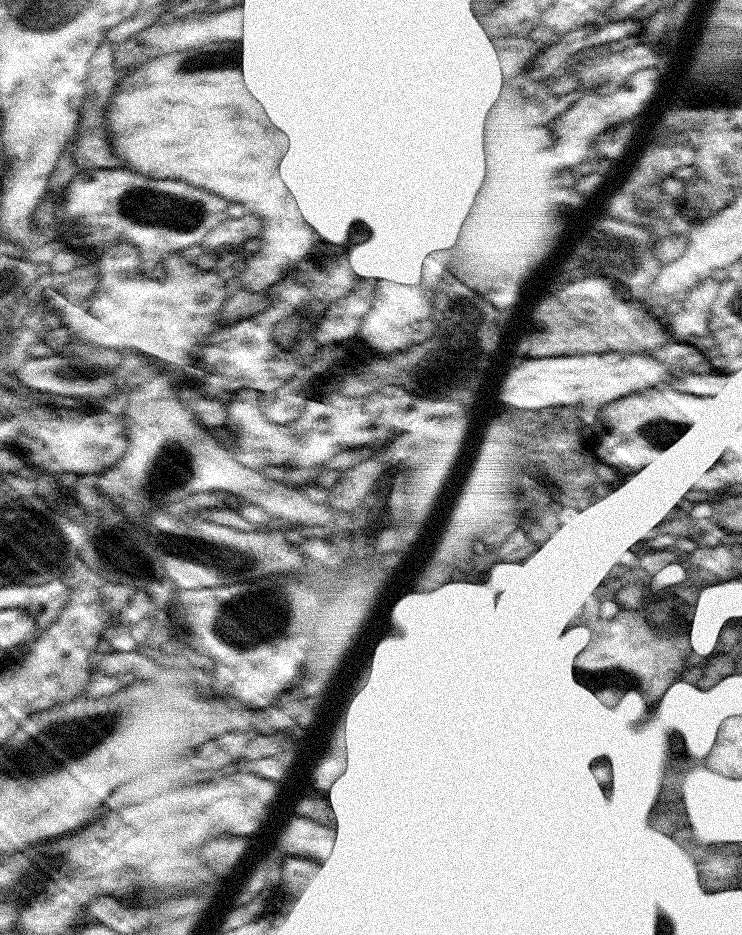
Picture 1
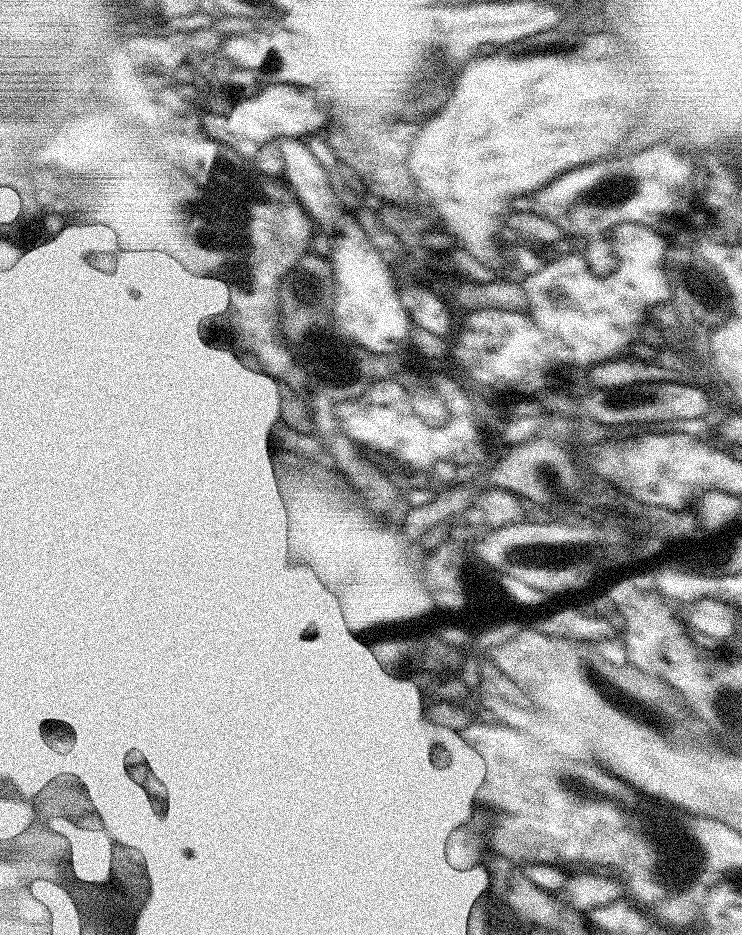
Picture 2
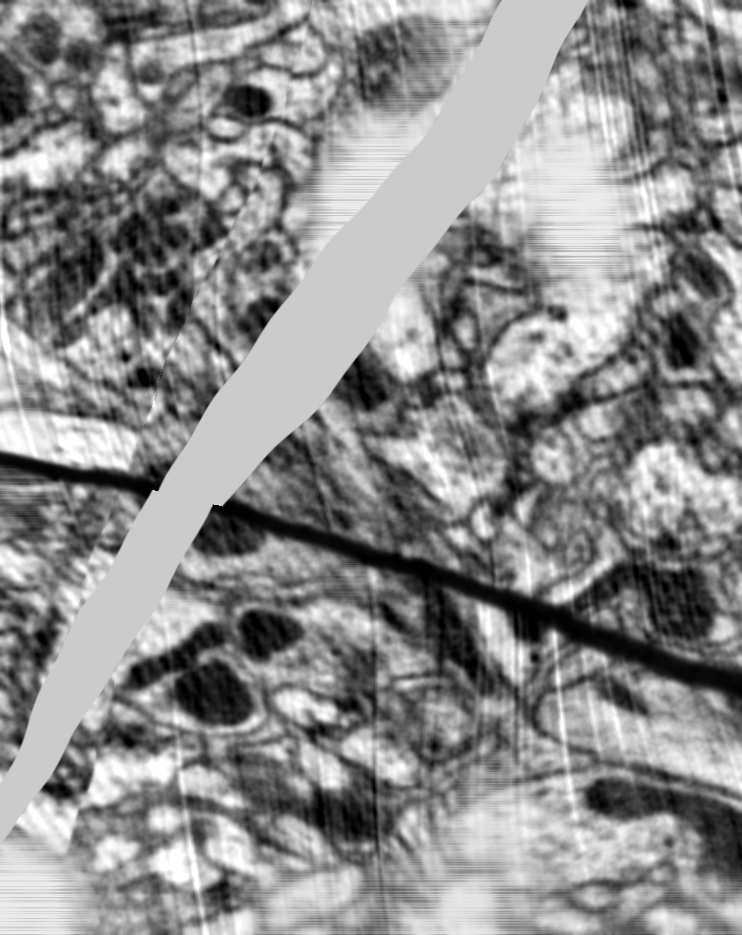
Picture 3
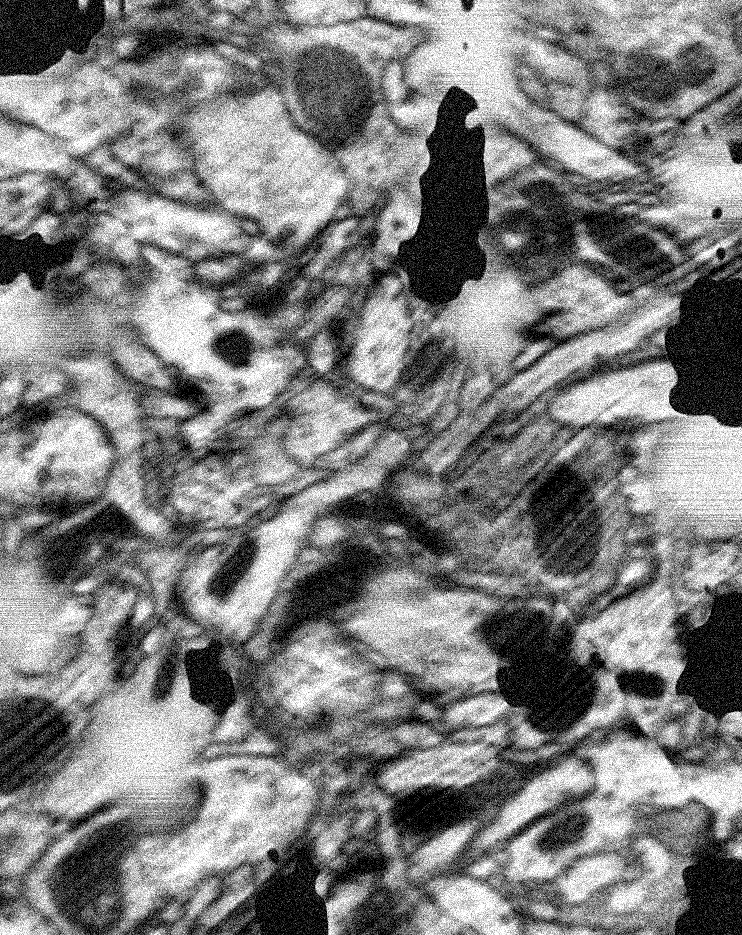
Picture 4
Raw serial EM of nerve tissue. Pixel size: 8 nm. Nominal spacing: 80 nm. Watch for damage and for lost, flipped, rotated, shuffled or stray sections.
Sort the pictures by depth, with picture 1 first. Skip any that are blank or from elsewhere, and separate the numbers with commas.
1, 2, 3, 4

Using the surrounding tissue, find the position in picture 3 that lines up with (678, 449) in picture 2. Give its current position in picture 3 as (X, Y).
(662, 462)

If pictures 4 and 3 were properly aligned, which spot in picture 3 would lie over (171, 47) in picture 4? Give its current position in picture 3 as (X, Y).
(622, 46)

